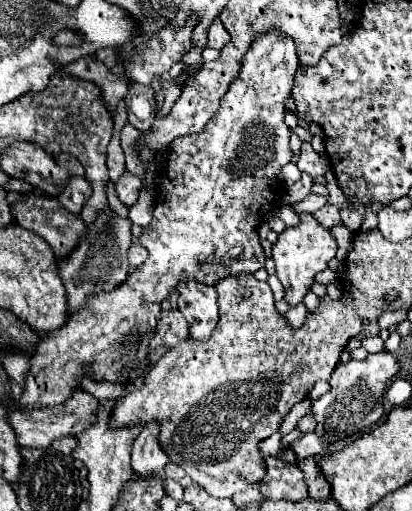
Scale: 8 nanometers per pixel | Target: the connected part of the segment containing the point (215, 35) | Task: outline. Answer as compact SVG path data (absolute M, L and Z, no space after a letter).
M214 20L208 28L208 48L214 50L222 50L226 44L230 42L230 34L226 32L226 28L222 26L222 22Z

